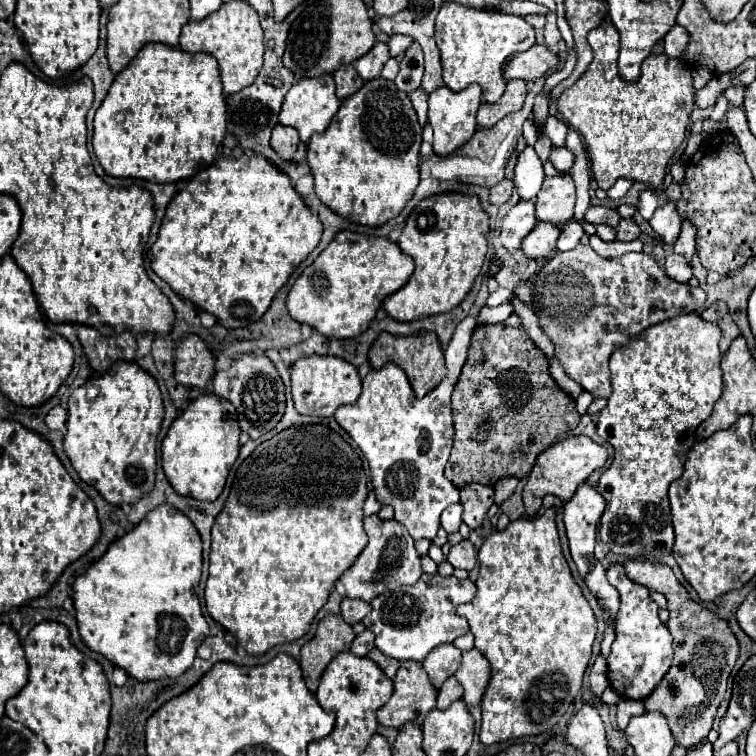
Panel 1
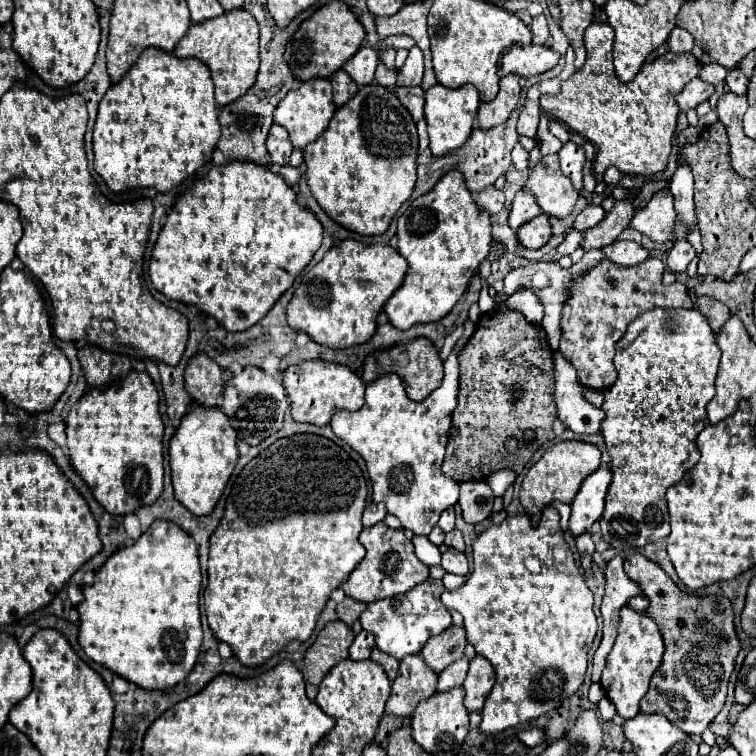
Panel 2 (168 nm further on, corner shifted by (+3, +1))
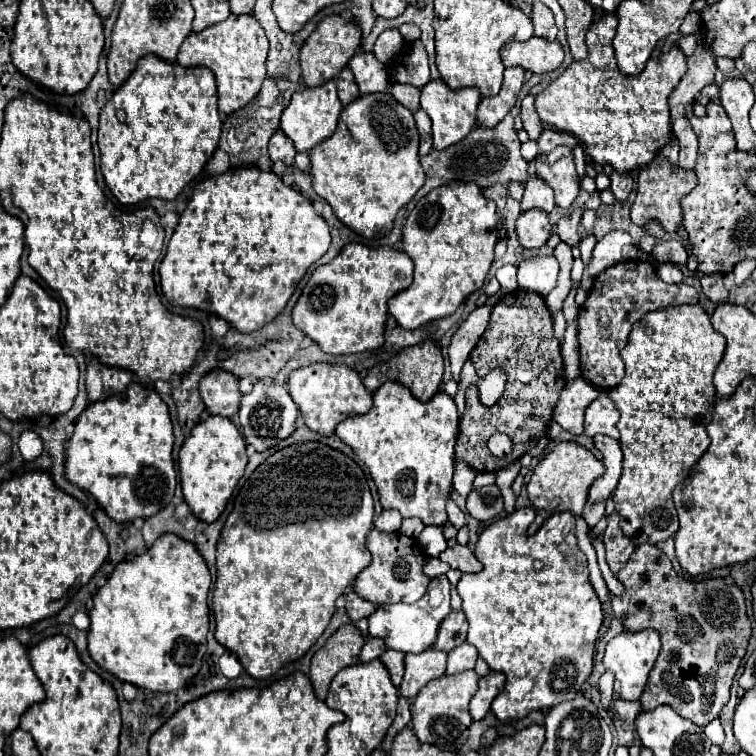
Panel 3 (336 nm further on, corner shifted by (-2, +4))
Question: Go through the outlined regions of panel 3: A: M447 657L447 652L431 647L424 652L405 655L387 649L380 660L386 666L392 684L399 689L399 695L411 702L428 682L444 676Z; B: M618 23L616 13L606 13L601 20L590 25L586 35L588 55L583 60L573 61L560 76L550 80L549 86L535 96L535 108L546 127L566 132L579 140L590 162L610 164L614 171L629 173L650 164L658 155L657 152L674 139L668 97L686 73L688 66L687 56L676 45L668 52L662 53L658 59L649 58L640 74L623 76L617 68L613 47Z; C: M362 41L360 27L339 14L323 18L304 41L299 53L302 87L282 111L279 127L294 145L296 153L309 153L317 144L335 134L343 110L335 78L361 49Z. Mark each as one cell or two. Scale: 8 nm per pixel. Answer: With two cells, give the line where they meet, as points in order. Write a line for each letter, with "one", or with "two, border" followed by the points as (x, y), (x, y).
A: two, border (405, 655), (403, 659), (404, 670), (399, 688)
B: one
C: two, border (334, 79), (325, 81), (315, 87), (302, 86)

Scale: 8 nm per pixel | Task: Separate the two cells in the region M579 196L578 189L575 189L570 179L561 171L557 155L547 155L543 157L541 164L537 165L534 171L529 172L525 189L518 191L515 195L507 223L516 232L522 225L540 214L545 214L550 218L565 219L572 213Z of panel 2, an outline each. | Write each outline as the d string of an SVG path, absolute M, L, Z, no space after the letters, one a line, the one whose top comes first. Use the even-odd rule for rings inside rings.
M547 155L529 172L526 190L531 191L546 217L565 219L579 199L578 189L561 171L557 155Z
M529 190L518 191L512 202L507 223L515 232L528 221L532 221L534 217L542 214L541 208Z

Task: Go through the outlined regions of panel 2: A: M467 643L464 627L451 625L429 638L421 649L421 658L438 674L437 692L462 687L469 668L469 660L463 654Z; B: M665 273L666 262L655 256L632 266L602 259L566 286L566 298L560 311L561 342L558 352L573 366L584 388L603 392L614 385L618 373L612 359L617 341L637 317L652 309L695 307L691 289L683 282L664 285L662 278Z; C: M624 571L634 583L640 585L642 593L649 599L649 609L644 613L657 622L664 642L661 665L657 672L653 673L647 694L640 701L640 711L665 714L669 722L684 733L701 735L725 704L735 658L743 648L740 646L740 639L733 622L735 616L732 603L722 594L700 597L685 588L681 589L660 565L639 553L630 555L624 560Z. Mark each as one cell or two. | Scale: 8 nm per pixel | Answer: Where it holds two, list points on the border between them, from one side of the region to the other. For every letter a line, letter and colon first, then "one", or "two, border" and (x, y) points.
A: two, border (464, 658), (455, 660), (438, 674)
B: one
C: one

